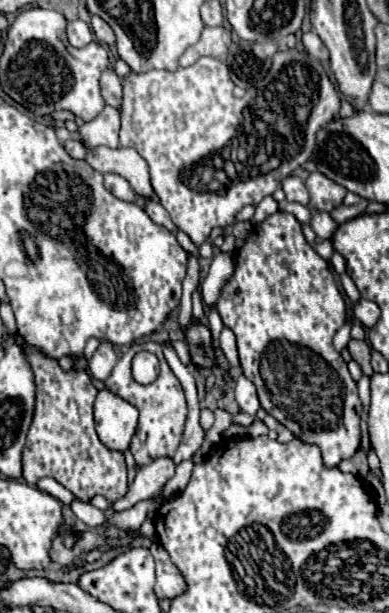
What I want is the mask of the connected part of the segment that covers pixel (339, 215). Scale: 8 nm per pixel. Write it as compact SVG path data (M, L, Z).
M360 202L360 204L354 204L354 206L338 206L338 208L334 208L332 212L330 212L330 216L332 216L332 220L336 222L336 224L342 224L342 222L346 222L346 220L350 220L350 218L356 218L356 216L360 216L362 212L364 212L364 208L366 208L366 204L368 202Z

